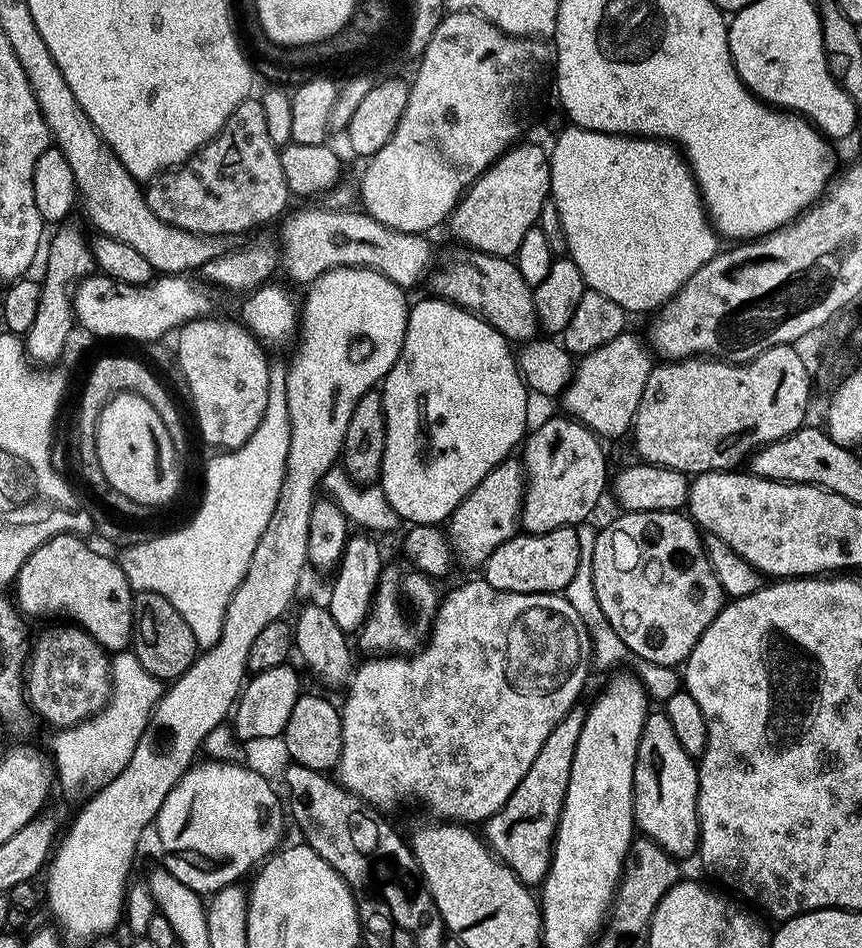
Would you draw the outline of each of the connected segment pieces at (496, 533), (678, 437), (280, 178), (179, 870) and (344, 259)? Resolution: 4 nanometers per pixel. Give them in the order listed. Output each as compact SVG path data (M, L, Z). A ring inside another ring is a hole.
M519 459L504 460L466 498L452 511L446 521L448 544L452 548L453 557L470 567L479 569L511 536L517 535L520 528L520 511L524 501L524 486L526 477L524 465Z
M779 344L764 351L758 358L749 364L731 364L728 361L714 360L705 357L692 357L688 360L663 361L657 363L646 380L646 387L642 392L642 400L639 402L638 414L633 424L632 439L636 444L636 450L640 454L639 459L652 465L666 466L668 469L678 470L689 476L697 476L711 471L727 471L735 469L743 459L744 461L759 447L772 444L783 437L788 437L797 429L805 425L806 412L812 392L812 376L803 367L803 361L799 359L793 345Z
M246 98L230 114L230 118L220 131L206 141L191 158L183 164L159 176L153 176L144 188L144 197L162 222L175 228L181 228L195 236L222 236L231 238L239 232L248 232L251 228L260 228L272 219L285 215L290 193L286 177L282 172L282 162L277 145L270 142L270 134L266 134L266 114L262 110L259 98Z
M203 762L188 769L187 774L170 790L156 815L154 829L164 851L163 867L182 886L201 894L215 894L228 884L235 884L248 871L251 873L261 862L269 859L281 847L285 836L286 808L276 797L277 789L260 774L240 762Z
M323 207L304 208L283 217L278 241L279 267L288 271L294 283L307 286L335 268L369 268L405 290L411 290L427 277L434 259L423 235L387 228L363 210Z

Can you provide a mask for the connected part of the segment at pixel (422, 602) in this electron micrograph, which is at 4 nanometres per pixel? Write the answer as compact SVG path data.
M407 562L399 563L385 563L376 587L376 596L372 599L372 609L362 629L363 635L366 634L372 639L368 644L369 650L372 651L369 653L372 654L415 654L419 652L428 642L432 622L436 619L436 609L440 607L442 592L436 589L437 581L426 573L419 572Z

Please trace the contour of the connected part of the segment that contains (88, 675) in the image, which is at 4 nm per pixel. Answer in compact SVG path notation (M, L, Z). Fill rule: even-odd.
M68 626L72 628L52 628L49 632L44 632L40 637L33 639L30 644L28 662L24 670L24 694L28 702L28 707L32 709L37 717L40 716L48 724L53 724L53 729L73 728L75 724L81 724L83 720L88 720L95 712L100 712L106 706L106 702L112 693L112 675L108 669L110 663L109 653L105 652L103 646L93 638L85 628L79 626Z

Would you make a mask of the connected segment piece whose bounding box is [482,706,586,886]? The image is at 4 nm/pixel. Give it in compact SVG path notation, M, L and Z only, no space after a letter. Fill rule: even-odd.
M577 706L560 719L558 726L554 726L554 730L550 730L546 742L542 742L542 750L538 750L538 758L534 758L534 762L530 762L530 770L526 770L522 782L518 782L514 794L510 794L506 803L489 820L483 821L482 836L488 847L507 868L514 870L514 874L523 884L540 886L548 876L548 867L552 864L552 849L556 843L556 831L564 809L566 790L570 786L570 766L574 766L574 750L578 750L578 738L582 734L585 715L585 709Z

